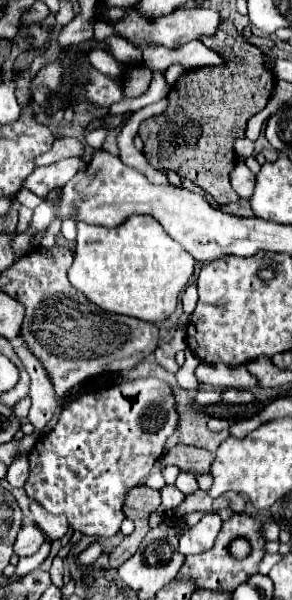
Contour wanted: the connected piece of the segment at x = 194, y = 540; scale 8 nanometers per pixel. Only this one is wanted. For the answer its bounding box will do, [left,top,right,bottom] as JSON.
[180,514,222,554]

